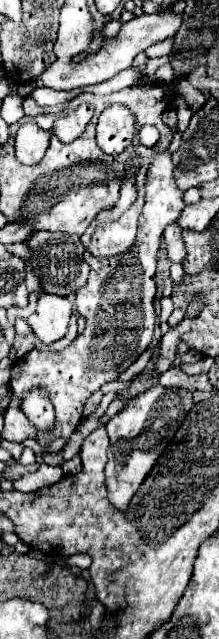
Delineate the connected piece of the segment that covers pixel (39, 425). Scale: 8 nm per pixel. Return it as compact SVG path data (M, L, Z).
M33 388L22 400L22 410L28 420L36 426L36 430L52 430L55 420L55 410L48 393L41 388Z

